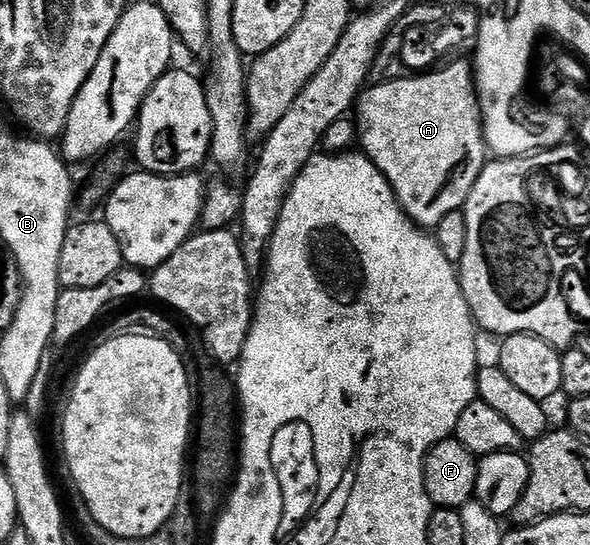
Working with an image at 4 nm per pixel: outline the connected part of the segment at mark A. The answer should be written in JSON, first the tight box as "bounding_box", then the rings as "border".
{"bounding_box":[355,60,487,230],"border":[[[465,60],[440,68],[366,87],[355,105],[360,151],[387,178],[401,209],[422,230],[435,230],[447,214],[464,209],[487,163],[474,69]]]}

